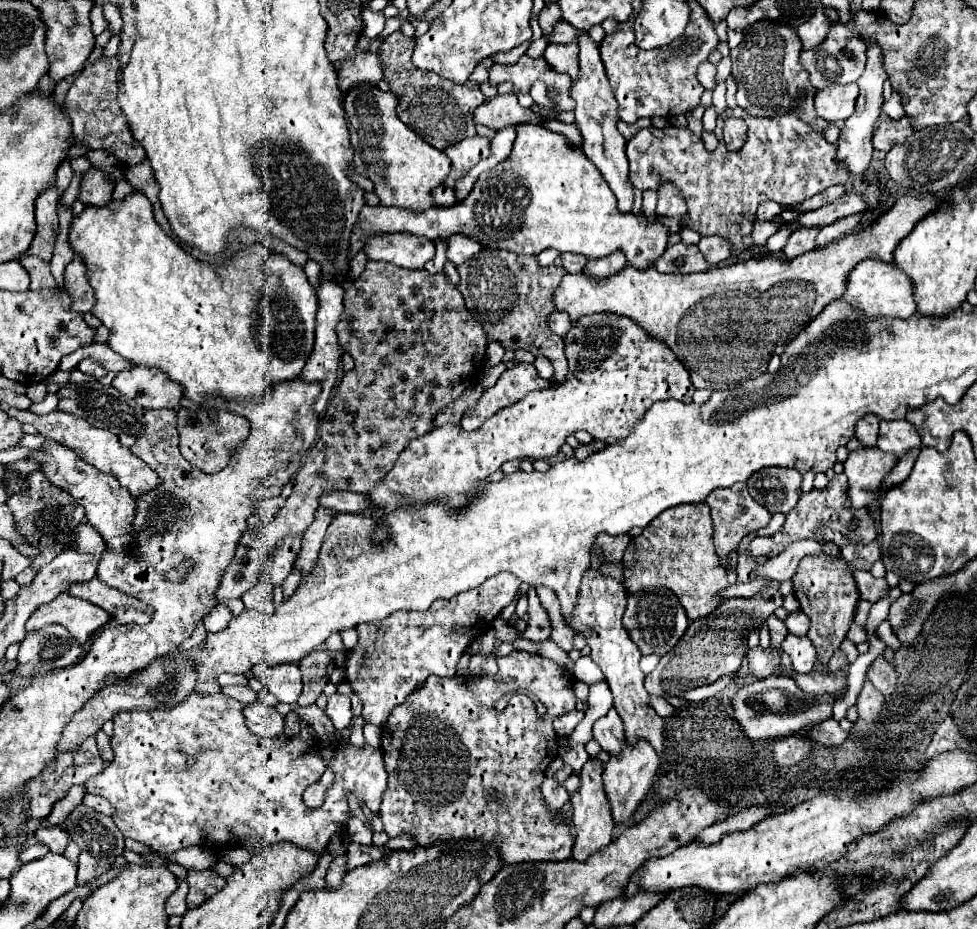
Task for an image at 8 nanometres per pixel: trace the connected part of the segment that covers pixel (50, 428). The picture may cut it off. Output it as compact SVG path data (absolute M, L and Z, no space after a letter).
M3 404L3 408L7 410L9 416L17 418L19 422L31 422L39 434L63 444L63 446L69 446L71 450L75 450L77 456L81 456L85 462L89 462L91 466L95 466L97 470L101 472L107 472L111 476L115 476L119 480L119 484L123 488L127 488L131 492L131 496L139 496L151 488L155 488L159 484L159 478L157 474L141 462L141 458L137 458L135 454L131 454L129 448L123 448L119 444L119 438L107 430L99 430L87 422L83 422L83 418L75 418L73 414L67 414L63 410L53 410L49 414L43 414L43 416L35 416L35 414L29 414L25 410L17 410L17 408L7 408Z

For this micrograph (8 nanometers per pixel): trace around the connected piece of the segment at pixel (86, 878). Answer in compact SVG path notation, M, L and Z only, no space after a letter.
M85 804L77 806L65 820L67 832L73 836L73 840L79 844L81 854L79 854L79 872L77 872L77 884L87 884L95 880L99 874L105 874L113 862L123 854L123 834L119 828L113 824L111 816L105 816L101 812L95 812L93 808L87 808Z

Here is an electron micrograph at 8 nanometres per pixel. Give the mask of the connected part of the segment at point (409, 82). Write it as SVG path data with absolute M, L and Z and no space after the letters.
M397 30L391 36L387 36L383 46L379 48L385 74L377 86L381 90L391 90L399 96L399 104L397 104L399 118L437 150L443 150L455 142L461 142L463 138L475 136L473 110L483 102L479 84L473 80L467 80L465 84L453 84L437 74L415 70L411 62L413 46L415 46L415 40L407 38L401 30Z

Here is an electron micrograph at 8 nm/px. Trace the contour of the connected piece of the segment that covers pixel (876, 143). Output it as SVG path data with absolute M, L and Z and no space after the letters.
M903 116L903 118L899 118L899 122L887 120L887 122L879 124L879 128L875 130L875 134L871 138L873 140L871 144L873 144L873 148L887 152L893 142L905 142L905 138L911 134L913 134L913 128L909 126L907 116Z

